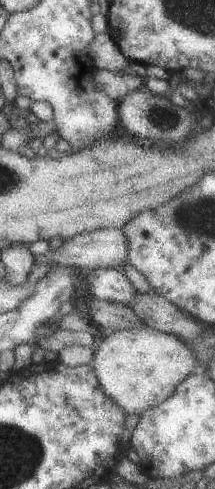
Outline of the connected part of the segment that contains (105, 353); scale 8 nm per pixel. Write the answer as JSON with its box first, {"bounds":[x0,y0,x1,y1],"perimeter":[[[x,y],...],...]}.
{"bounds":[91,324,199,416],"perimeter":[[[144,324],[114,331],[103,338],[91,360],[101,389],[127,414],[139,416],[164,402],[178,385],[199,367],[195,350],[175,334],[165,333]]]}

